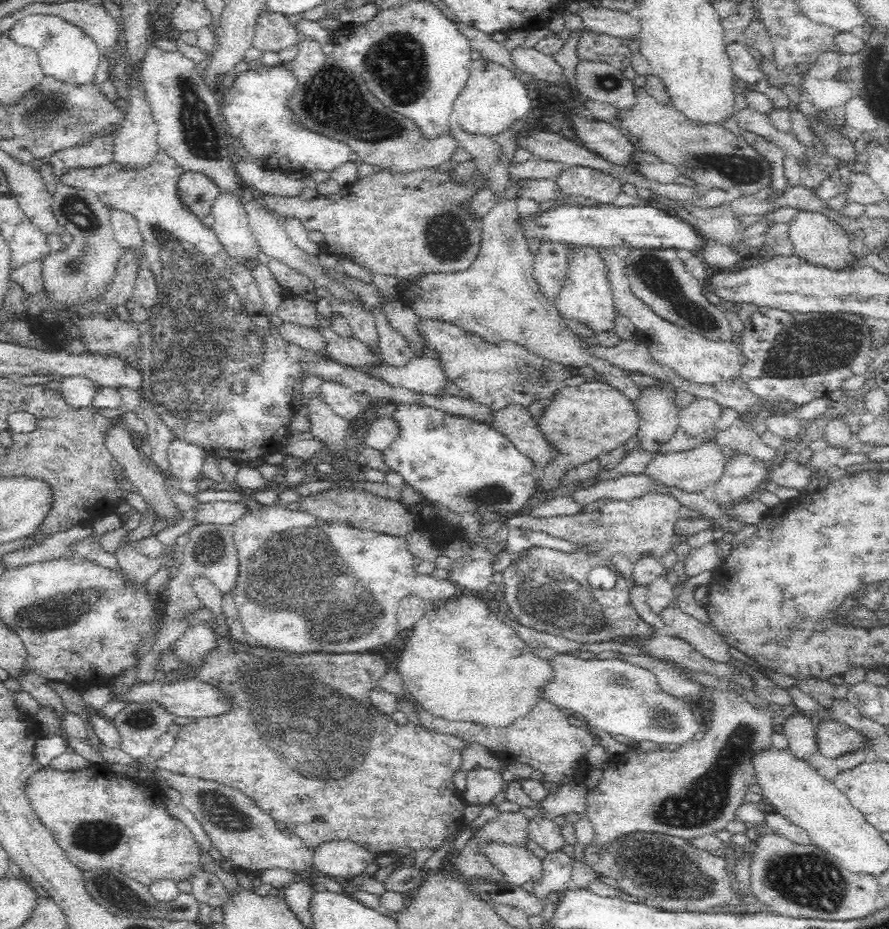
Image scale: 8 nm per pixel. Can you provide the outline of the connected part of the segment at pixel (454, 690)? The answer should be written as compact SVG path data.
M462 595L454 600L431 605L425 616L413 627L412 637L408 638L408 643L405 645L402 656L394 667L402 676L404 688L411 700L413 702L418 701L426 711L450 720L478 721L484 725L494 727L509 725L515 718L524 716L532 708L532 705L540 699L538 688L543 684L548 684L548 681L552 678L552 669L548 667L548 663L532 654L526 644L518 638L516 631L498 621L498 617L490 611L486 602L471 595Z

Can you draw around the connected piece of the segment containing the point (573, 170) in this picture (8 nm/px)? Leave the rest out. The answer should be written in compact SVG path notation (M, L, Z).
M572 166L565 169L556 180L563 192L591 199L598 204L612 204L622 192L623 180L612 174L582 166Z

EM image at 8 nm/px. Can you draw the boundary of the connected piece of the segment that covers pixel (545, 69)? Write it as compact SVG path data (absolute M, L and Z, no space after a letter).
M522 46L512 49L512 61L522 72L532 77L558 86L570 84L570 80L564 74L564 68L556 62L552 55L542 54L535 48Z

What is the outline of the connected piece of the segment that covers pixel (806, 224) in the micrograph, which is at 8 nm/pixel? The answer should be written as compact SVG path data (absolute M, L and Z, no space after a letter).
M800 209L787 225L794 254L807 260L810 265L836 271L846 270L857 265L858 258L850 252L850 238L848 238L847 230L826 215Z

